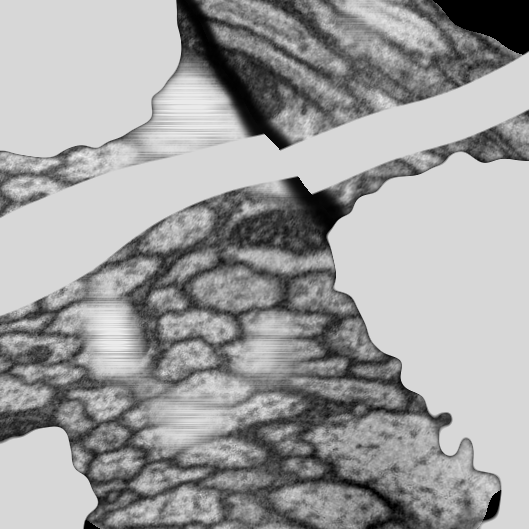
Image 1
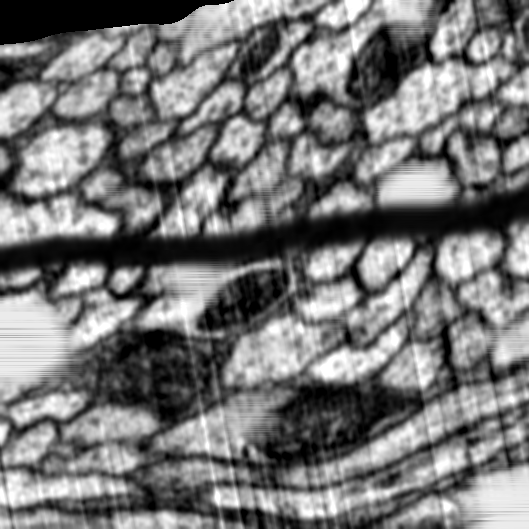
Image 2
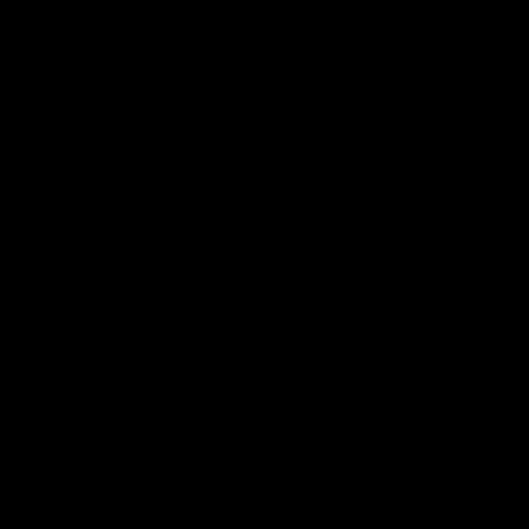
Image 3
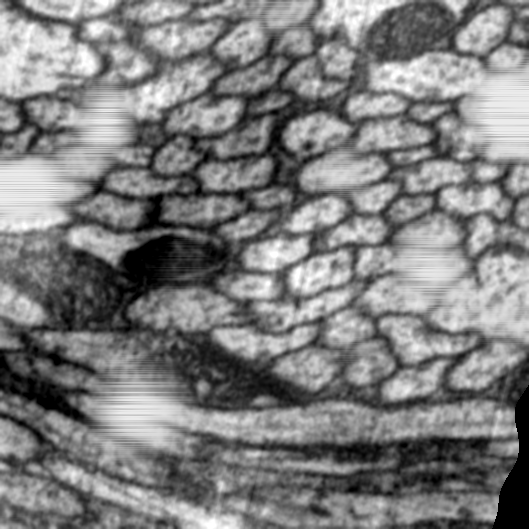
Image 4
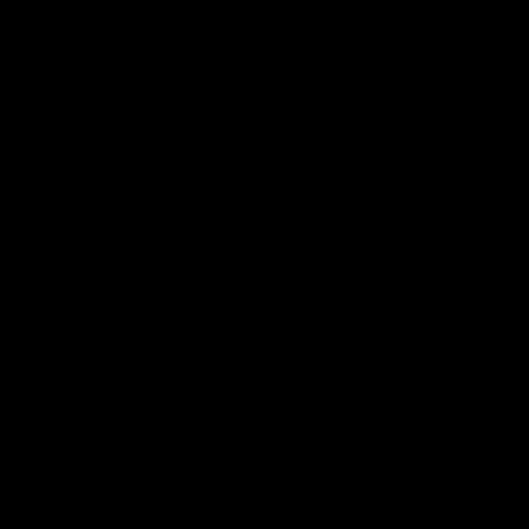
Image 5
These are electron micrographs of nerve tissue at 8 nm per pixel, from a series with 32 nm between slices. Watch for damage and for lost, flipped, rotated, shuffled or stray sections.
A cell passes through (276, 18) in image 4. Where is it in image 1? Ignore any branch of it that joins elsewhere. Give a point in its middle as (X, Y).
(126, 462)

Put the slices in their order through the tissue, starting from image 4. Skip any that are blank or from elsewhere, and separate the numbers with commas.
4, 2, 1

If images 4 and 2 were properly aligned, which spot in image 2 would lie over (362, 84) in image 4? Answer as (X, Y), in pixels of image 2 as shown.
(360, 144)

